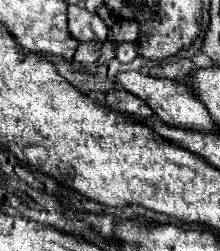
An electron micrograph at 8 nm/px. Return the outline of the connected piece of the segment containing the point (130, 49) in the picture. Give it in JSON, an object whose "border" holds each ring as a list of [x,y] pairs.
{"border":[[[122,42],[118,46],[118,60],[120,62],[132,62],[134,58],[138,56],[137,43],[136,42]]]}

